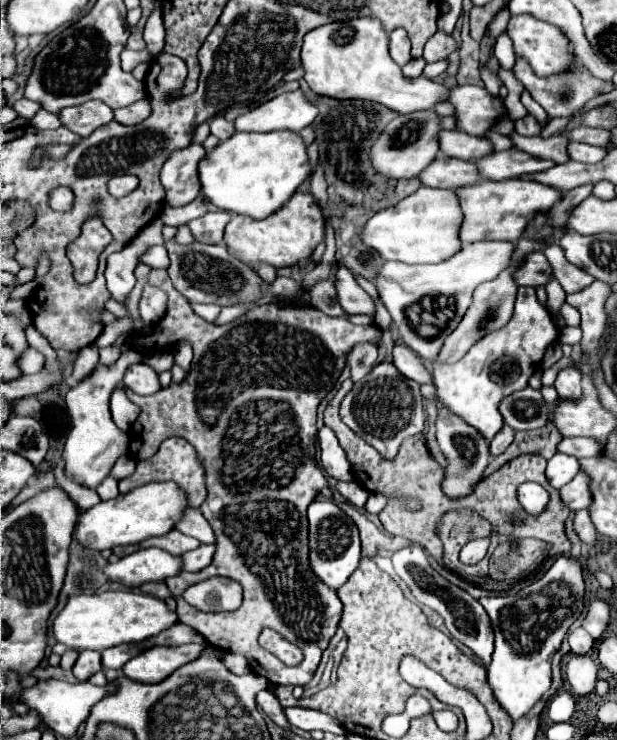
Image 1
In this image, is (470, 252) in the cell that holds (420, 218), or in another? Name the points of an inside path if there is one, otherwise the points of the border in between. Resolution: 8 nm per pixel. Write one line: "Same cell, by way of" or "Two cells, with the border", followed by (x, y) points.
Two cells, with the border (383, 262), (396, 261), (406, 263), (407, 265), (441, 263), (441, 261), (449, 259), (449, 257), (452, 257), (458, 250), (461, 250), (462, 244)

